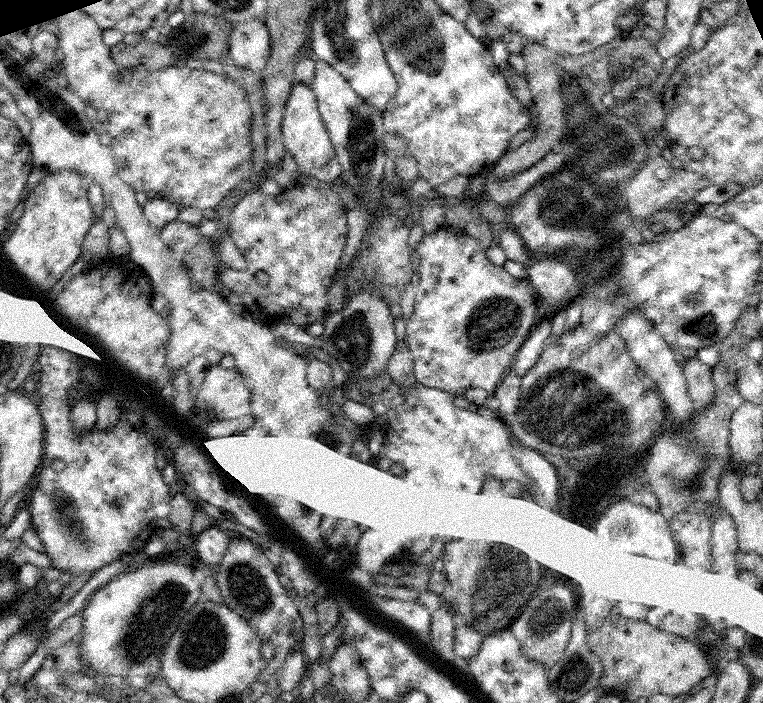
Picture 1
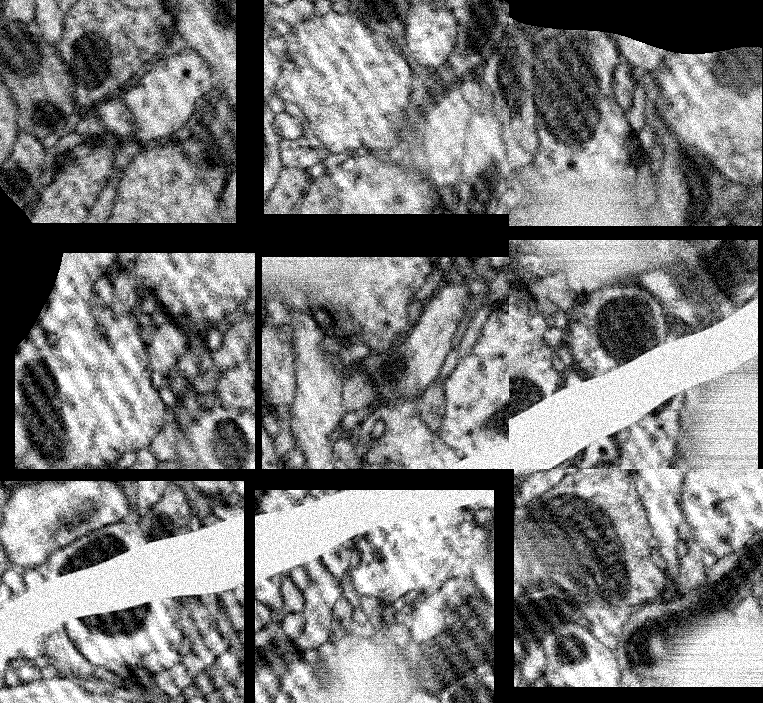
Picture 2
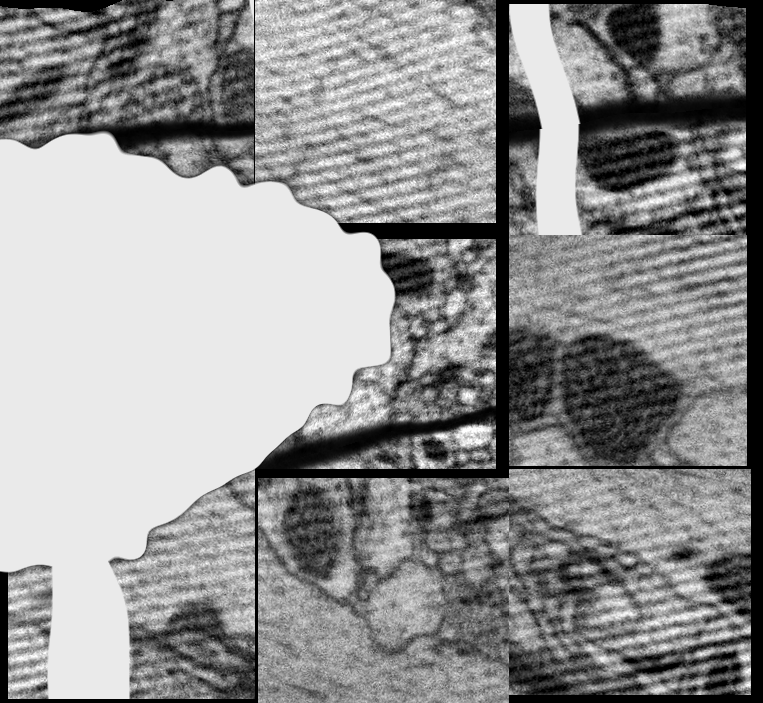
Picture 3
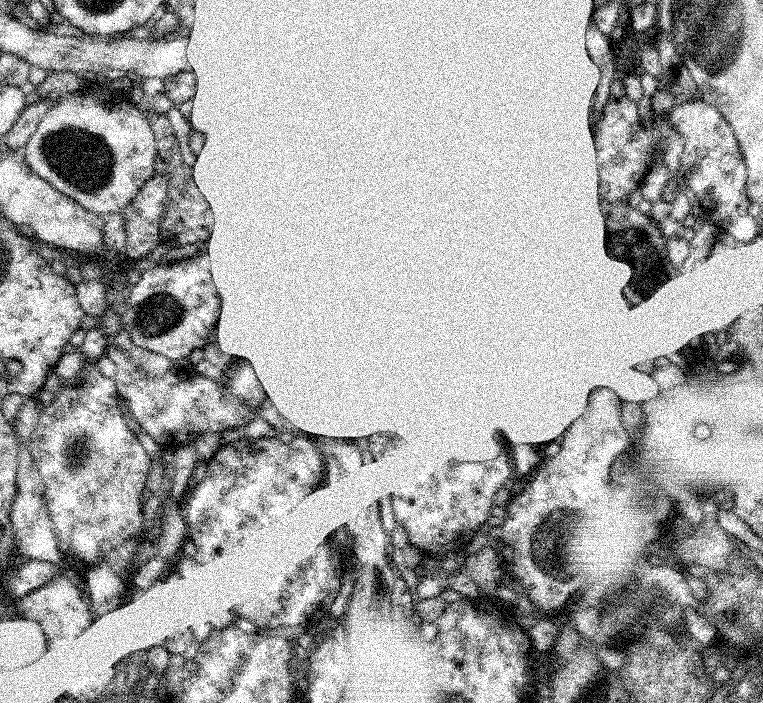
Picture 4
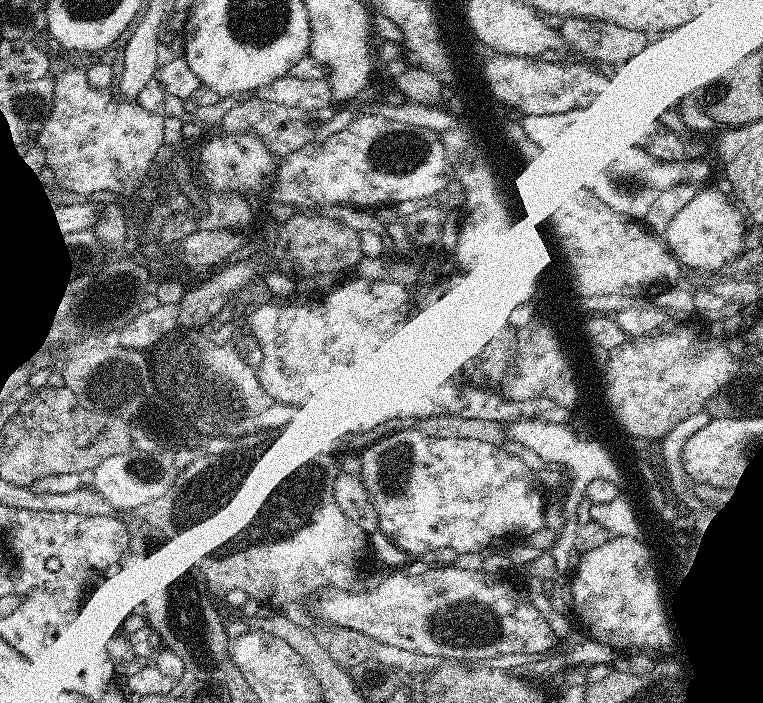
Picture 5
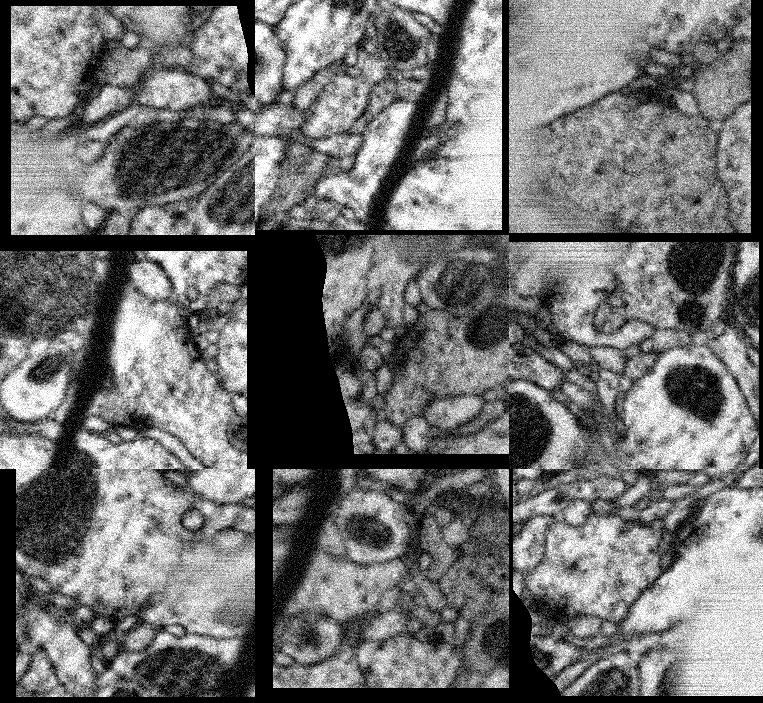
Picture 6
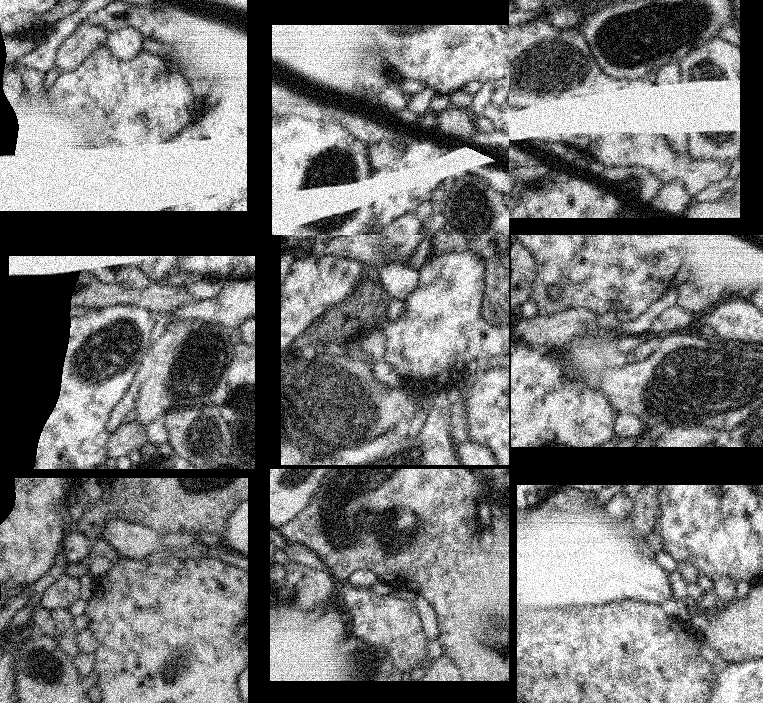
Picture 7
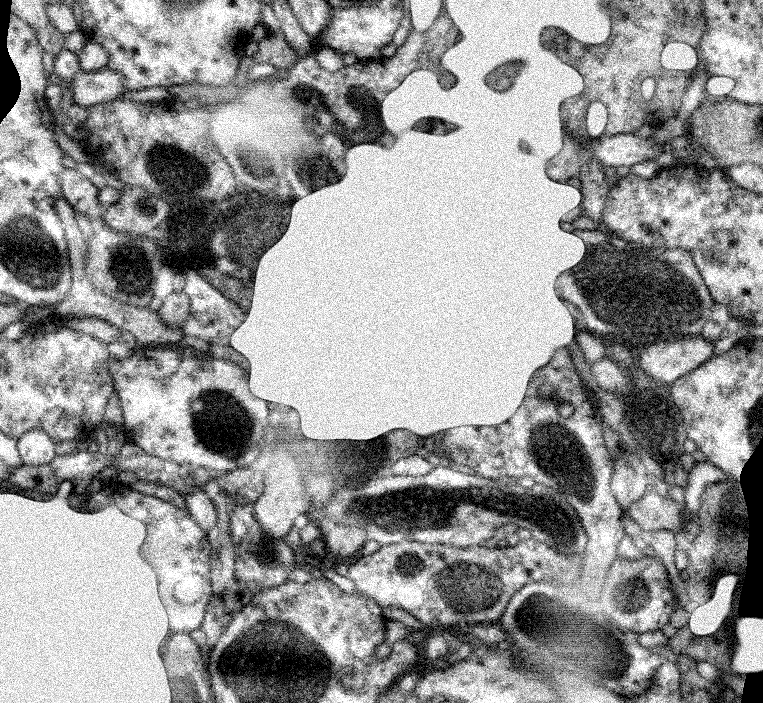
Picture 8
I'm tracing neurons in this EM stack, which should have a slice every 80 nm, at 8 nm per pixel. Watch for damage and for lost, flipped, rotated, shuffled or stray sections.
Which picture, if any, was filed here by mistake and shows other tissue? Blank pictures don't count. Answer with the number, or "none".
3

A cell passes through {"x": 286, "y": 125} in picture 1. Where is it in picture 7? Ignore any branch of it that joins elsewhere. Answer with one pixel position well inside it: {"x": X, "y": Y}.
{"x": 736, "y": 319}

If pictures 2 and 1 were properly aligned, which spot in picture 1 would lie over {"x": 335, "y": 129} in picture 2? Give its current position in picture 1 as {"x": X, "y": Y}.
{"x": 207, "y": 184}

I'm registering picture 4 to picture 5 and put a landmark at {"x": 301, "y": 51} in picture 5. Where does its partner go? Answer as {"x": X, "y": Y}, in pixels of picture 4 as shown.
{"x": 104, "y": 211}

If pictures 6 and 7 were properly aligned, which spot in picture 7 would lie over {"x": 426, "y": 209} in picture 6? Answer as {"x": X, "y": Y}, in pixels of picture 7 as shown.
{"x": 499, "y": 406}

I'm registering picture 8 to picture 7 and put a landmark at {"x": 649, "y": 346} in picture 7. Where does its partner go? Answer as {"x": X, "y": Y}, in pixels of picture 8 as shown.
{"x": 580, "y": 322}

